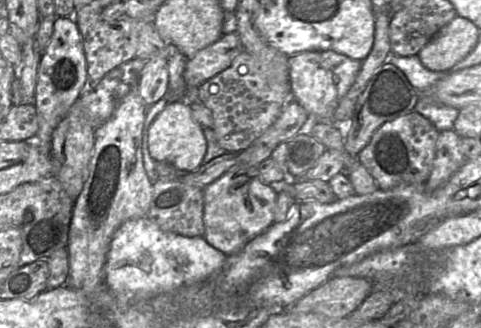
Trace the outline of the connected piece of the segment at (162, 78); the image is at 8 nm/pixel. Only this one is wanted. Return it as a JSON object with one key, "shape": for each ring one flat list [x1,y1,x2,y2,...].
{"shape":[[156,56,146,60,138,81,138,92,148,107,164,98,168,82,168,58]]}

